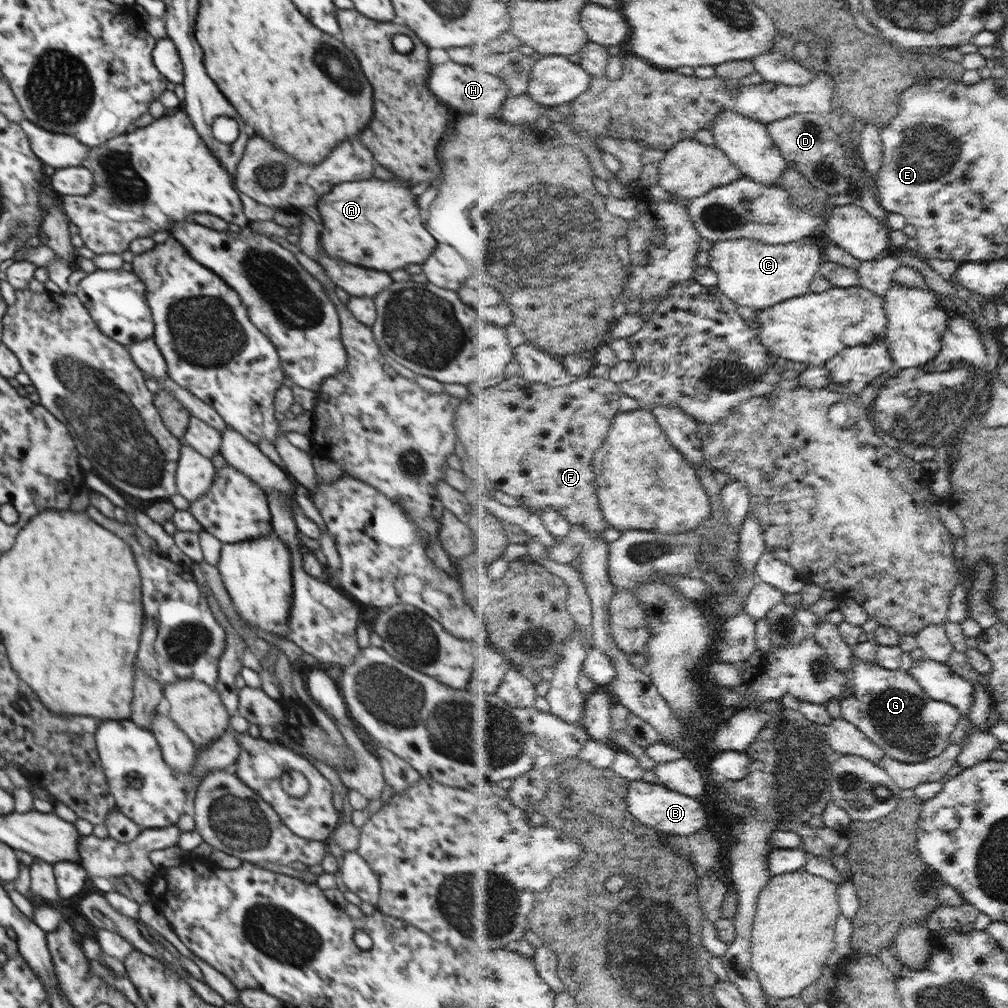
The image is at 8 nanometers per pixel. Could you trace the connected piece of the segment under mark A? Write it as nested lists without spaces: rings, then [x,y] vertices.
[[[370,178],[336,184],[315,207],[324,220],[322,248],[330,256],[344,258],[352,264],[390,272],[406,264],[422,264],[436,248],[436,240],[420,226],[422,218],[416,196],[396,180]]]

